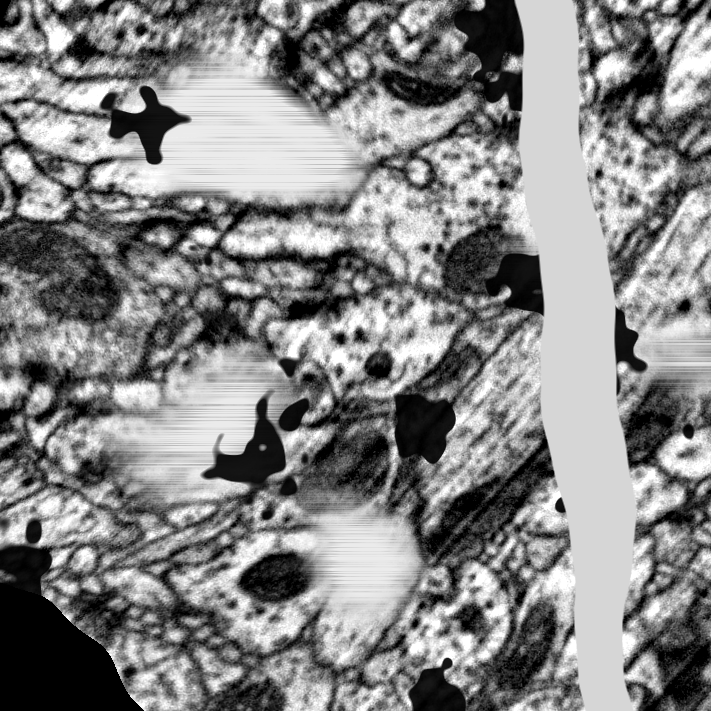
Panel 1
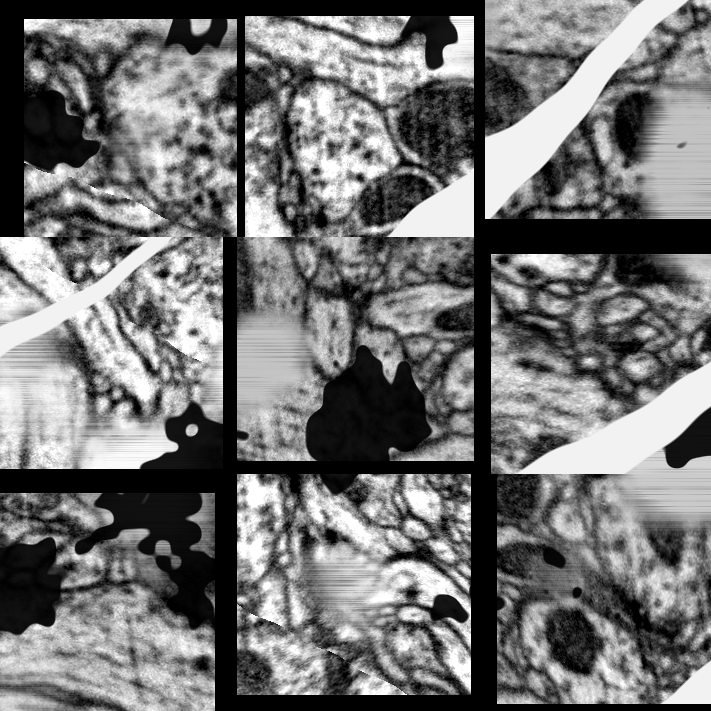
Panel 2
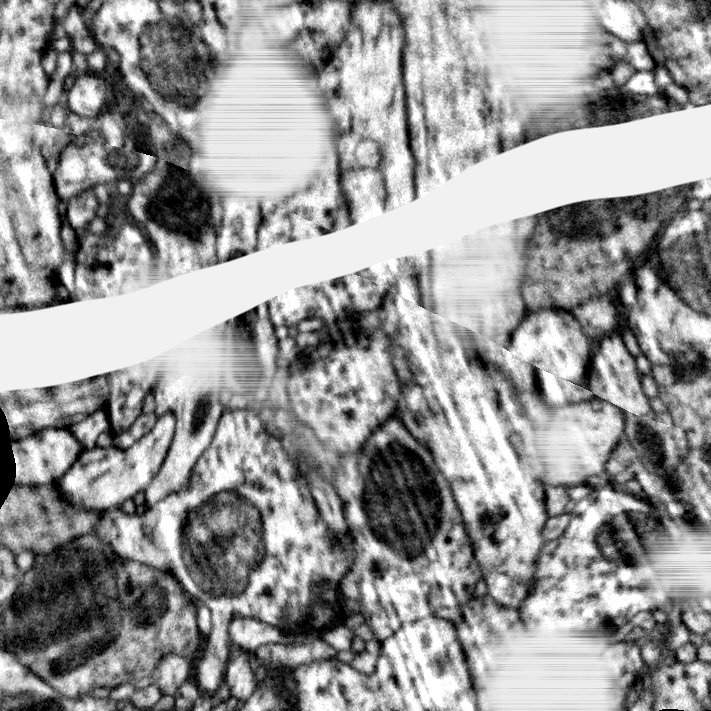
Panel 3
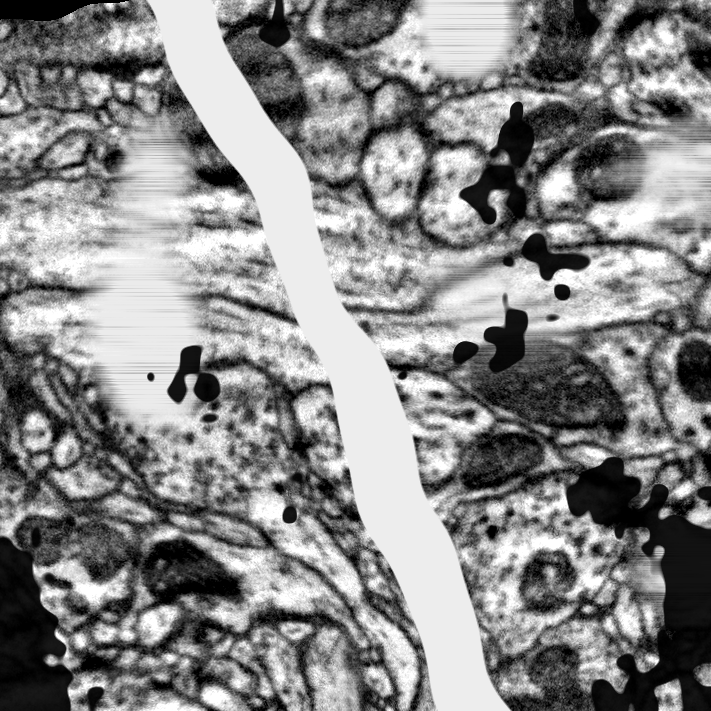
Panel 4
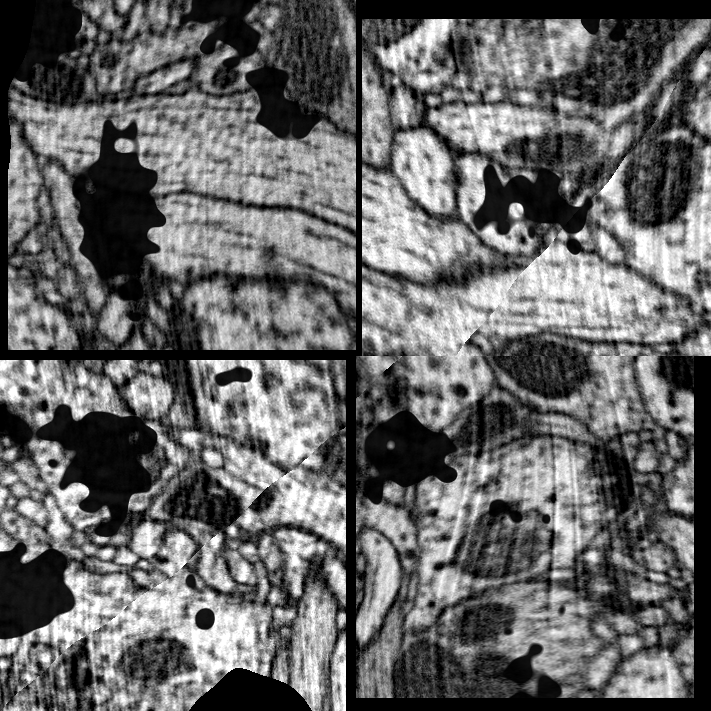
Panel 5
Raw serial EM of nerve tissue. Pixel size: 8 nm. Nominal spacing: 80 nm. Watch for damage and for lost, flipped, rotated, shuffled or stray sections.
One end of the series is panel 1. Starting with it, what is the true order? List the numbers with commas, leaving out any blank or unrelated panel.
1, 2, 4, 5, 3

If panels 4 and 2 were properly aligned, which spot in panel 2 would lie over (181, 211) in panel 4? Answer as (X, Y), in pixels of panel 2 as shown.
(127, 637)

